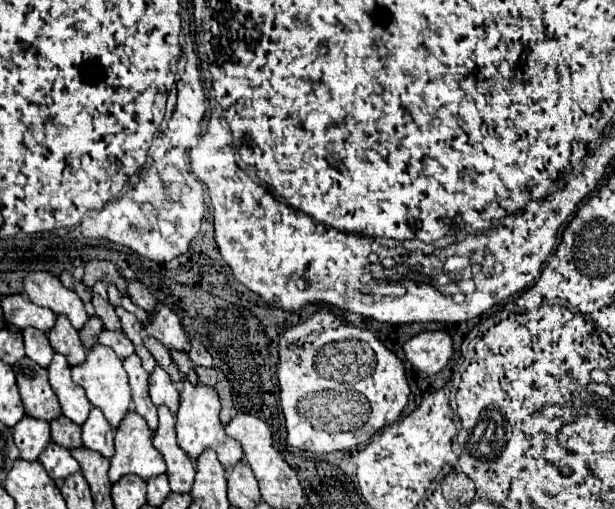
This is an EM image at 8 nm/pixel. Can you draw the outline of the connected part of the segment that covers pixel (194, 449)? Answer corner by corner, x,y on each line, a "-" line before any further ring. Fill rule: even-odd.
181,379
181,391
179,391
181,399
179,399
179,411
177,411
177,443
181,445
181,449
197,459
199,453
203,453
203,449
211,447
219,461
223,463
223,467
233,467
237,461
243,459
243,449
237,441
229,439
227,433
223,431
223,423
219,421
219,399
217,399
217,391
211,385
193,385
185,379

